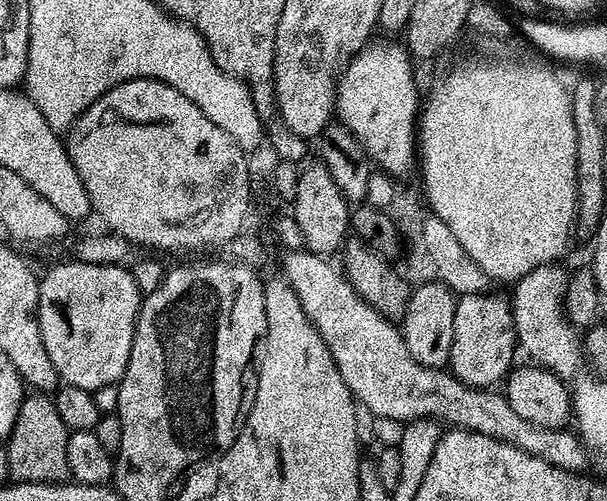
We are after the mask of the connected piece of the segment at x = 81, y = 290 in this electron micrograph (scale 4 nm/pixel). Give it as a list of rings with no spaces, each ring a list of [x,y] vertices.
[[[71,263],[56,264],[45,276],[39,277],[40,301],[36,313],[40,319],[42,342],[46,346],[46,354],[50,354],[50,362],[54,362],[57,377],[64,384],[73,384],[93,393],[102,386],[119,385],[128,368],[142,293],[127,267],[118,264]]]

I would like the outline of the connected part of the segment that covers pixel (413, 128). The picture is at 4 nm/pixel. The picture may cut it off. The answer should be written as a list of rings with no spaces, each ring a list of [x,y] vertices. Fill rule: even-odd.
[[[388,38],[385,44],[369,42],[364,49],[353,56],[345,67],[336,85],[335,115],[339,123],[352,131],[353,136],[360,141],[369,157],[384,172],[393,178],[404,176],[412,168],[412,163],[418,160],[418,113],[422,108],[422,96],[416,93],[416,76],[412,73],[414,60],[409,55],[403,43],[395,44],[395,39]]]

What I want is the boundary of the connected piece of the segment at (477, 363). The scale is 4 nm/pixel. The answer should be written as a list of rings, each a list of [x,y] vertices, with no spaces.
[[[489,290],[460,296],[454,314],[454,346],[448,364],[456,379],[469,388],[491,389],[507,377],[513,367],[512,351],[517,351],[516,324],[512,321],[512,305]]]

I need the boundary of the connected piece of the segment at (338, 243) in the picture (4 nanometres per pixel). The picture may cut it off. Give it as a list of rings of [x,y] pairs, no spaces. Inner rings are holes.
[[[319,162],[305,163],[300,168],[298,194],[290,202],[290,215],[297,220],[298,228],[304,239],[303,247],[315,256],[331,257],[331,252],[339,253],[350,234],[350,202],[338,190],[330,170]]]

